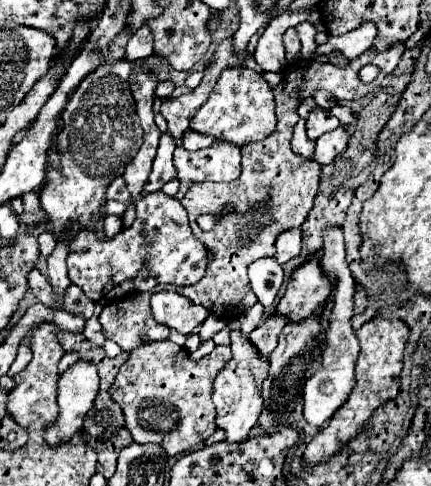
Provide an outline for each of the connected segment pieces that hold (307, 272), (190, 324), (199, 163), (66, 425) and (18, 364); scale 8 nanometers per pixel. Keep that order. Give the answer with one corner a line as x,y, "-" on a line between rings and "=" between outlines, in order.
311,258
293,272
273,314
285,316
287,322
303,322
325,306
329,294
329,284
325,284
325,276
317,268
317,258
=
161,291
151,296
151,308
159,324
165,324
179,334
191,334
209,312
201,306
195,306
191,300
185,300
175,291
=
215,140
209,148
189,152
175,148
177,180
181,182
175,200
181,200
185,192
197,182
231,182
241,174
239,146
227,140
=
77,360
59,376
59,420
47,428
45,440
57,444
81,430
85,414
99,392
97,368
91,360
=
21,344
21,346
19,346
19,354
17,354
17,358
15,358
15,362
11,364
11,368
9,368
7,374
13,378
13,376
19,374
29,362
31,362
31,348
25,346
25,344

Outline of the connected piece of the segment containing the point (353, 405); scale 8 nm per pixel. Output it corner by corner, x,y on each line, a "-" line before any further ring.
371,318
367,324
363,324
357,330
361,352
355,368
357,384
353,388
353,396
349,396
345,408
341,408
341,412
337,412
337,416
333,416
333,420
329,420
329,424
307,444
303,452
303,468
313,468
323,462
329,462
343,444
349,444
353,438
357,438
363,432
367,420
381,404
393,400
399,394
399,372
403,366
403,350
407,336
409,336
409,326
397,318
393,320

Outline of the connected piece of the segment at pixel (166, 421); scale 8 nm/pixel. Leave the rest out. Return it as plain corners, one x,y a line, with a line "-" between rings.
171,340
143,344
131,350
109,394
121,406
133,440
139,444
161,444
169,456
199,448
217,428
215,406
211,402
213,380
225,368
227,360
231,360
229,346
215,346
209,356
197,362
189,360
187,350

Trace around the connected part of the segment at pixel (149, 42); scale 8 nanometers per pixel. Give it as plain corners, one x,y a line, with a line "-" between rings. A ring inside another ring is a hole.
147,26
139,28
133,34
133,40
129,40
129,44
127,44
127,54
129,54
129,58
145,58
145,56
153,54
153,34

